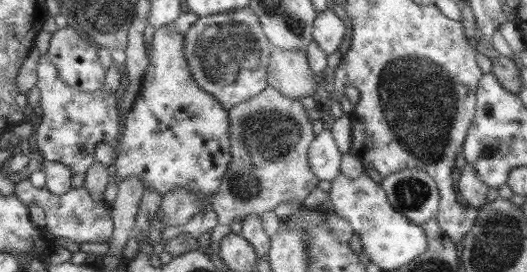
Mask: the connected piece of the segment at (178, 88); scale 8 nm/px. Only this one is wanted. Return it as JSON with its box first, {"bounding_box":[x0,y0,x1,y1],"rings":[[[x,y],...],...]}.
{"bounding_box":[114,23,231,204],"rings":[[[172,23],[155,29],[148,58],[149,66],[139,95],[136,96],[131,110],[123,114],[123,128],[119,136],[121,145],[114,162],[117,177],[119,180],[136,177],[145,189],[153,190],[162,197],[173,190],[184,189],[211,204],[212,198],[219,193],[222,180],[231,164],[229,113],[221,102],[193,79],[185,57],[185,33],[175,30]]]}

